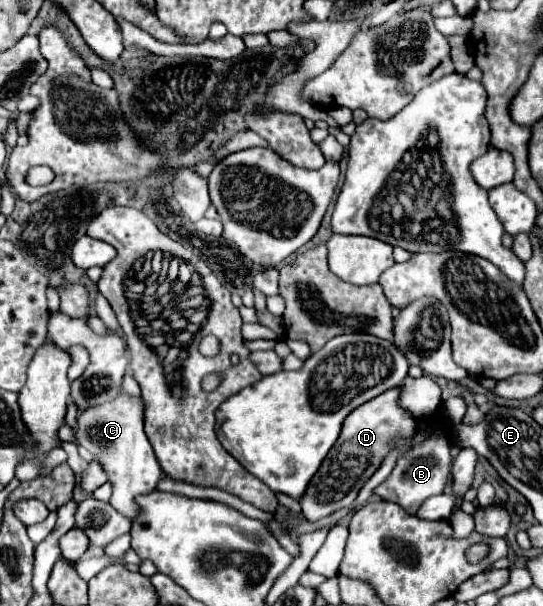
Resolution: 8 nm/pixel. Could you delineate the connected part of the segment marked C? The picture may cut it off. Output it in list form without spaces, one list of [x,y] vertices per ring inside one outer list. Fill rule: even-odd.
[[[121,391],[115,399],[103,405],[89,407],[83,411],[83,415],[79,413],[75,429],[77,445],[93,453],[93,459],[103,467],[103,471],[107,473],[107,481],[113,485],[113,495],[109,499],[111,507],[115,507],[131,521],[135,521],[141,513],[135,497],[153,493],[161,479],[161,467],[143,431],[143,409],[145,407],[141,397],[129,397]]]

